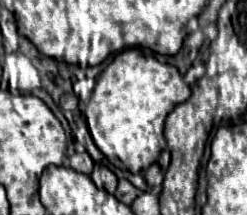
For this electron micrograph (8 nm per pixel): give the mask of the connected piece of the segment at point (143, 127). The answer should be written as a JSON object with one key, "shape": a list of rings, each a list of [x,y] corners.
{"shape":[[[128,48],[118,53],[114,61],[100,73],[84,115],[96,147],[106,155],[112,165],[127,169],[131,173],[144,173],[166,149],[166,139],[162,135],[164,119],[176,105],[184,103],[188,97],[190,87],[184,83],[182,75],[174,65],[160,63],[151,54],[144,54],[139,48]]]}

